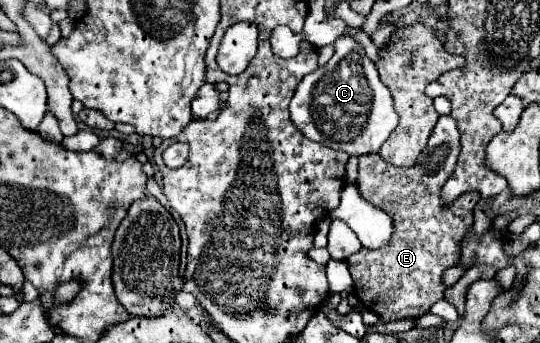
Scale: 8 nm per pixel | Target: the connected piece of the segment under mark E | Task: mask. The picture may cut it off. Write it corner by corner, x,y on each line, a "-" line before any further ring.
440,117
416,167
392,167
378,153
360,155
356,187
360,195
394,219
394,233
380,249
360,249
346,259
354,279
354,293
362,307
376,313
384,323
420,317
448,289
442,273
460,263
460,243
474,223
476,193
462,195
452,207
440,207
440,189
452,175
460,153
460,133
452,117

